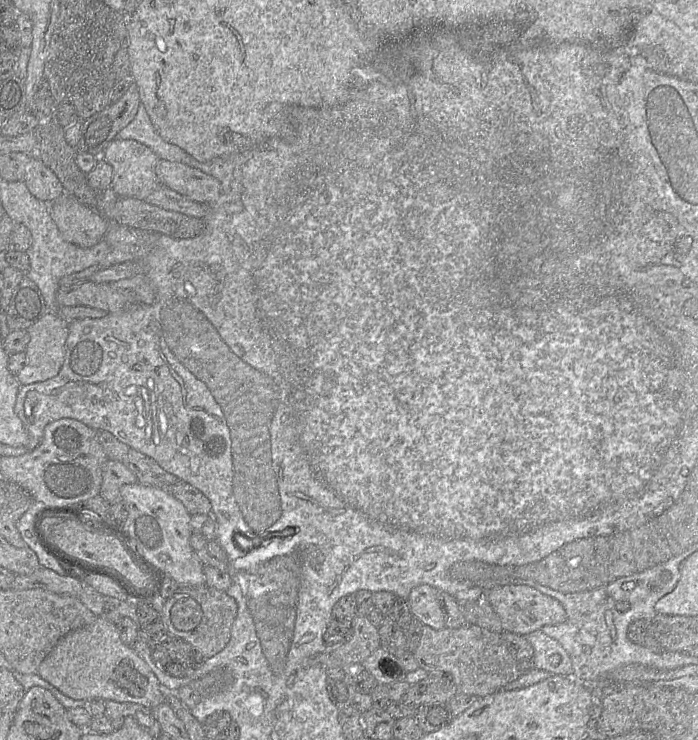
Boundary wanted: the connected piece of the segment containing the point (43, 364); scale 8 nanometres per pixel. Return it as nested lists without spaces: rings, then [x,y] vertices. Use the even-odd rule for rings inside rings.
[[[50,312],[43,315],[37,322],[27,329],[30,336],[26,347],[26,365],[17,375],[21,385],[29,385],[49,380],[58,375],[66,354],[66,340],[69,333],[69,324],[58,313]]]

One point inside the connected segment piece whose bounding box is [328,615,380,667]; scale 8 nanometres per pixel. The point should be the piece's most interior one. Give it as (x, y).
(365, 639)

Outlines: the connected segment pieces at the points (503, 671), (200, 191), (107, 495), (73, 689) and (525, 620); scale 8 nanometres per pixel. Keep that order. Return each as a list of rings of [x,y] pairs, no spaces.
[[[472,624],[456,629],[445,627],[441,630],[424,625],[419,645],[413,654],[419,667],[429,674],[450,676],[458,693],[484,697],[520,676],[517,661],[502,641],[501,634]]]
[[[160,159],[156,174],[161,185],[204,204],[211,204],[221,193],[221,184],[213,176],[180,162]]]
[[[108,459],[103,465],[102,485],[99,495],[109,504],[122,502],[121,487],[137,482],[135,474],[124,463]]]
[[[104,616],[63,636],[38,668],[38,674],[74,700],[111,700],[153,709],[166,701],[165,690],[146,662],[126,645],[117,625]]]
[[[505,585],[486,591],[486,597],[501,620],[503,630],[525,636],[543,626],[565,622],[567,615],[562,604],[556,599],[542,594],[526,585]]]

